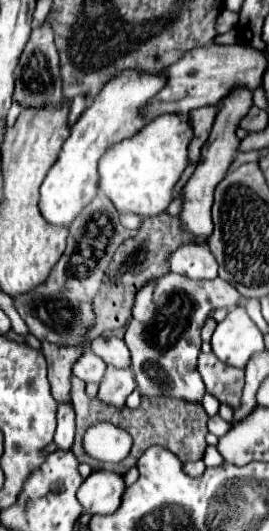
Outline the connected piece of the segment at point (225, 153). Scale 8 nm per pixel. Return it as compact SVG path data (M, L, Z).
M237 89L233 91L223 103L221 109L217 113L215 125L211 129L211 135L207 139L207 143L201 149L201 157L199 163L195 167L195 173L191 175L191 179L185 183L185 203L183 203L183 211L181 211L181 223L187 231L191 231L193 235L203 235L209 237L213 231L213 223L211 223L211 205L213 205L213 191L217 187L217 183L227 175L229 165L235 161L237 149L239 149L239 139L235 135L239 121L247 115L247 111L253 105L253 93L249 93L247 89Z

